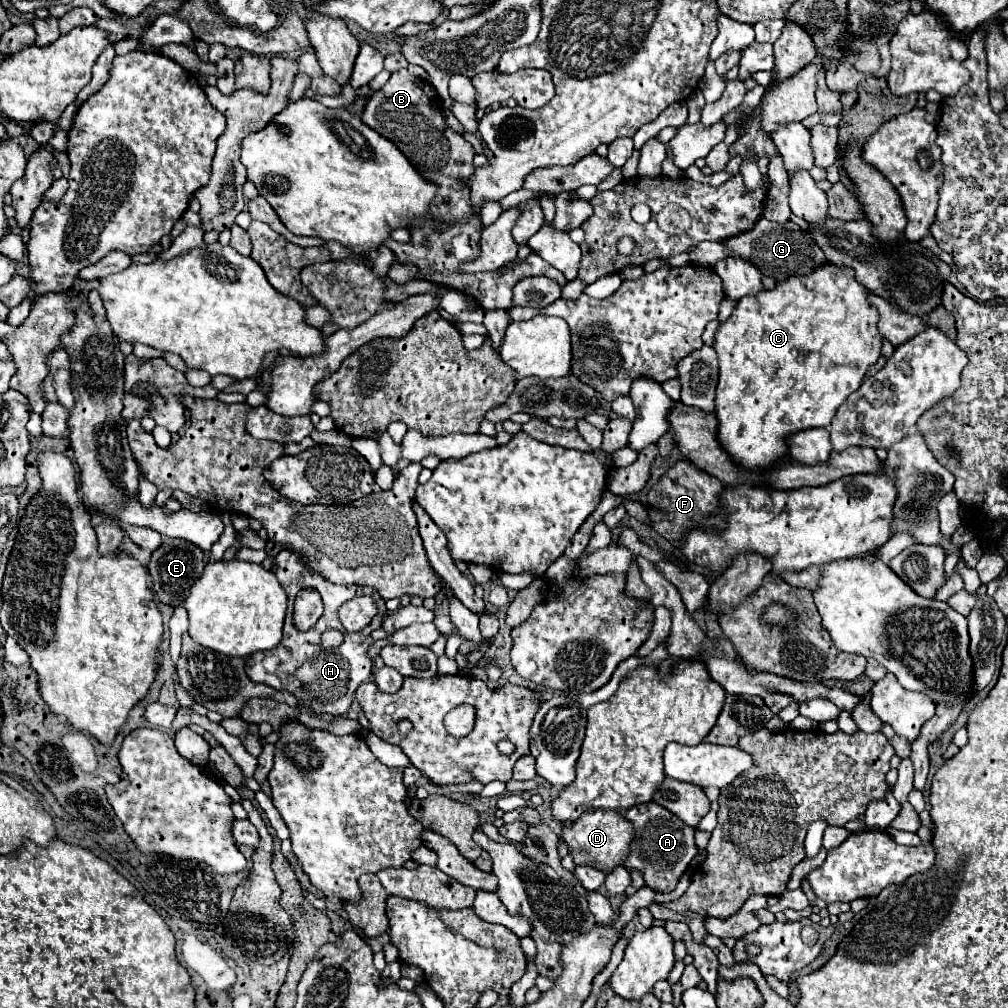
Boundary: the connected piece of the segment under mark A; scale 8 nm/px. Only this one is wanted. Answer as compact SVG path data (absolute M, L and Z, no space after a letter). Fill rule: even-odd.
M655 802L633 806L625 812L625 816L633 824L633 840L631 840L631 852L623 862L623 866L629 872L639 870L645 878L645 886L655 888L657 892L675 890L681 874L687 870L689 862L697 854L693 828L683 824L675 814L671 814L667 808L661 808Z

